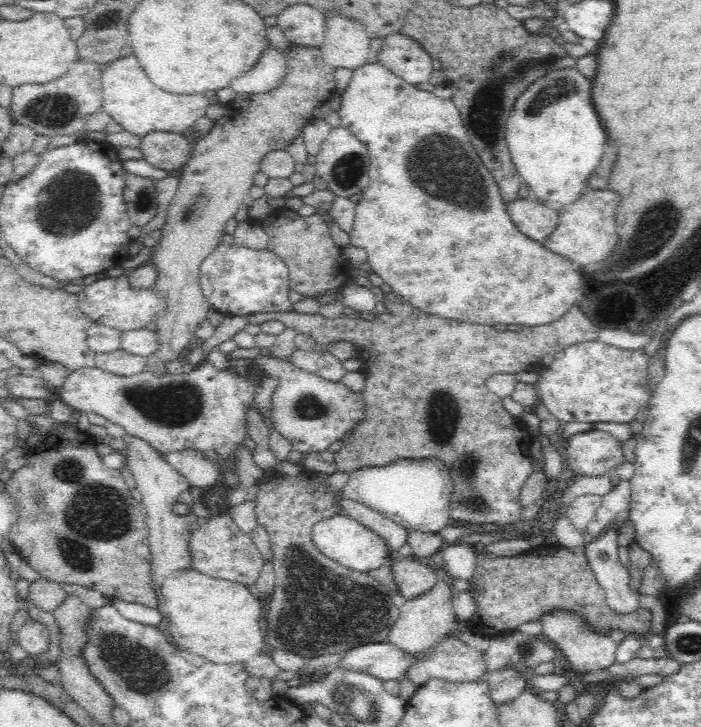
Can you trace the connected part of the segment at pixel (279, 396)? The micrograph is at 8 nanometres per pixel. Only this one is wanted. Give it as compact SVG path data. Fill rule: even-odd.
M266 352L252 360L252 366L264 372L266 378L280 378L280 386L272 394L274 428L292 442L292 448L300 454L324 452L330 444L340 442L350 430L358 428L366 416L366 402L360 392L352 392L342 382L330 382L318 374L290 366L280 358Z

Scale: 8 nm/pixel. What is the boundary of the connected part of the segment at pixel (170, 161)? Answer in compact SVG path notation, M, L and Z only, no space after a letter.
M150 132L142 138L140 150L152 166L178 174L192 154L192 142L176 132Z

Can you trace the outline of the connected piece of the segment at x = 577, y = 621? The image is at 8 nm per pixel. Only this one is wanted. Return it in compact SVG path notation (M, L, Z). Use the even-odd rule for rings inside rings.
M550 610L540 616L540 622L542 622L542 636L550 642L556 642L560 654L568 658L574 672L580 672L580 674L586 670L598 672L616 664L616 652L618 652L616 642L610 638L610 634L600 634L592 630L584 616L576 612L566 612L566 610Z

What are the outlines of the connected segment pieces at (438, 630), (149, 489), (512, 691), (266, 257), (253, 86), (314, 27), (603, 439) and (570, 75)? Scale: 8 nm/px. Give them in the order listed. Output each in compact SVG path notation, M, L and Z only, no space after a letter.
M438 578L438 582L434 584L434 588L430 588L426 594L422 596L416 596L412 600L406 600L402 606L400 606L400 618L396 620L396 624L390 628L390 636L388 636L388 642L398 646L400 650L408 652L410 656L418 654L418 652L426 652L434 646L440 644L440 638L452 630L460 630L460 626L456 626L454 618L454 604L452 604L452 598L454 598L456 590L452 588L452 584L448 584L444 578Z
M130 434L124 436L126 440L126 450L122 452L126 456L126 468L132 472L134 480L136 480L136 488L140 492L140 502L146 508L146 526L148 526L148 544L150 544L150 554L152 554L152 590L158 602L158 612L162 614L162 622L156 626L164 636L174 634L174 626L168 618L166 612L166 602L164 602L164 580L178 574L178 572L186 572L186 570L194 570L192 568L192 556L190 556L190 538L194 534L192 526L200 520L196 514L188 514L188 516L178 516L174 514L174 504L178 504L178 496L186 490L190 490L190 482L180 476L176 470L172 470L166 464L166 454L158 454L156 450L150 448L148 442L134 438Z
M502 668L498 672L490 672L486 682L490 688L488 690L490 698L496 706L512 702L528 688L528 680L524 676L520 676L514 668Z
M218 246L202 262L200 268L200 286L208 304L224 312L226 316L248 316L254 312L292 312L292 302L288 300L290 292L290 274L288 266L274 256L270 250L250 250L246 246Z
M272 46L264 48L260 60L244 76L238 76L230 88L236 94L262 94L278 88L286 78L286 60Z
M300 2L292 4L290 8L286 8L284 12L278 14L276 26L294 46L322 48L322 44L324 44L326 18L310 4L300 4Z
M588 430L568 438L566 464L578 476L604 476L624 464L622 442L608 432Z
M574 68L554 70L534 80L518 96L508 120L506 142L522 184L530 188L534 198L554 206L558 212L582 198L604 154L606 132L592 110L592 86L594 82Z

